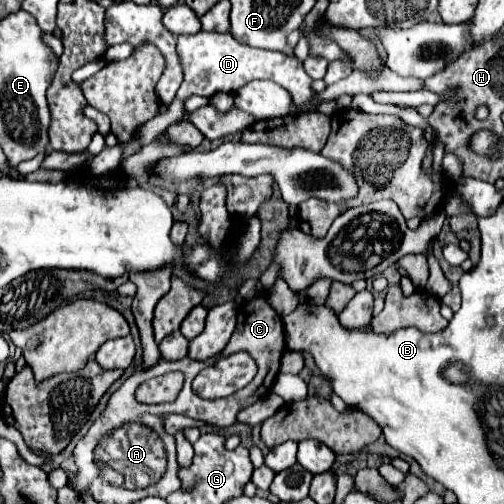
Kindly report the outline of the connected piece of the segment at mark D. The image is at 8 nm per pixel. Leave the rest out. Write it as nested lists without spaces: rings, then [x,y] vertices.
[[[202,30],[192,36],[178,36],[178,54],[180,54],[182,70],[184,70],[184,82],[178,88],[168,110],[138,128],[137,138],[142,147],[151,143],[168,126],[185,116],[184,100],[190,98],[192,94],[210,98],[216,92],[234,92],[250,80],[272,80],[272,82],[280,84],[284,90],[288,90],[292,102],[296,106],[300,106],[304,112],[318,110],[318,106],[322,104],[322,102],[314,100],[316,92],[312,90],[312,78],[308,78],[308,74],[304,72],[302,62],[298,58],[290,58],[290,56],[274,52],[274,50],[262,50],[262,48],[252,48],[252,46],[240,44],[232,38],[230,32],[220,34],[220,32],[204,32]]]

